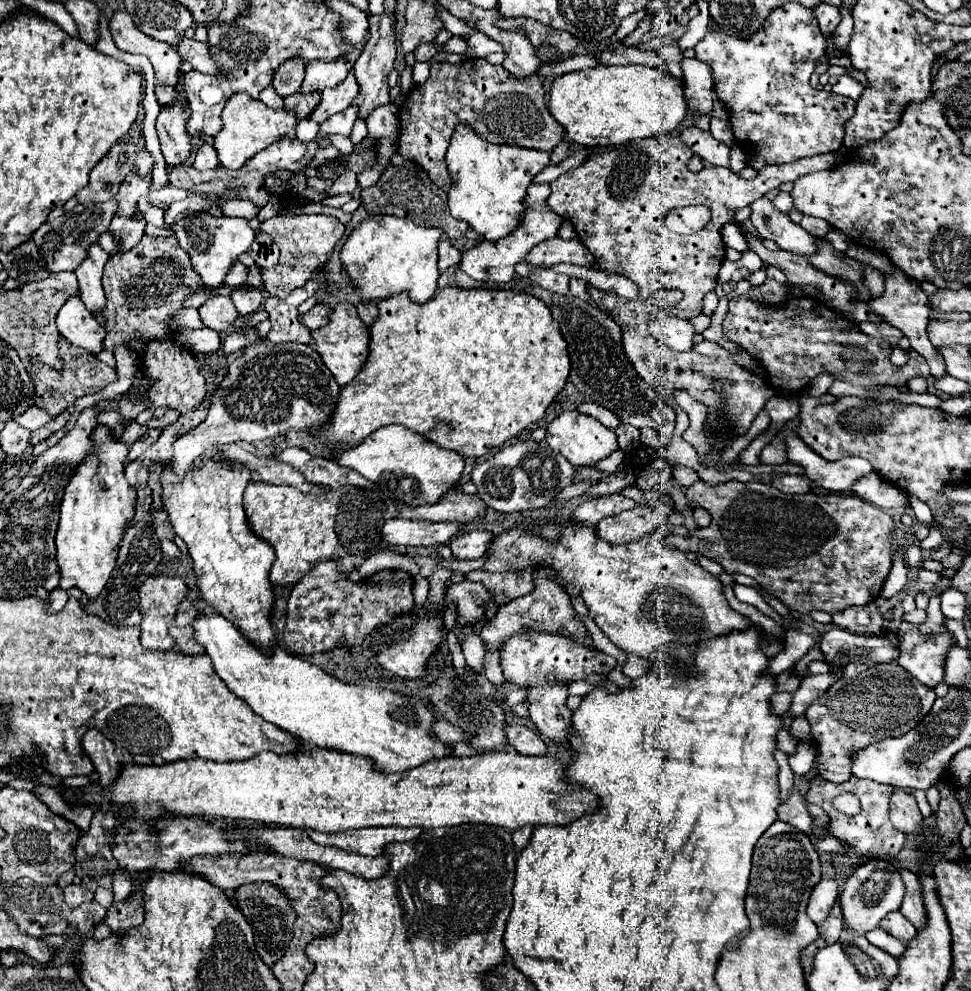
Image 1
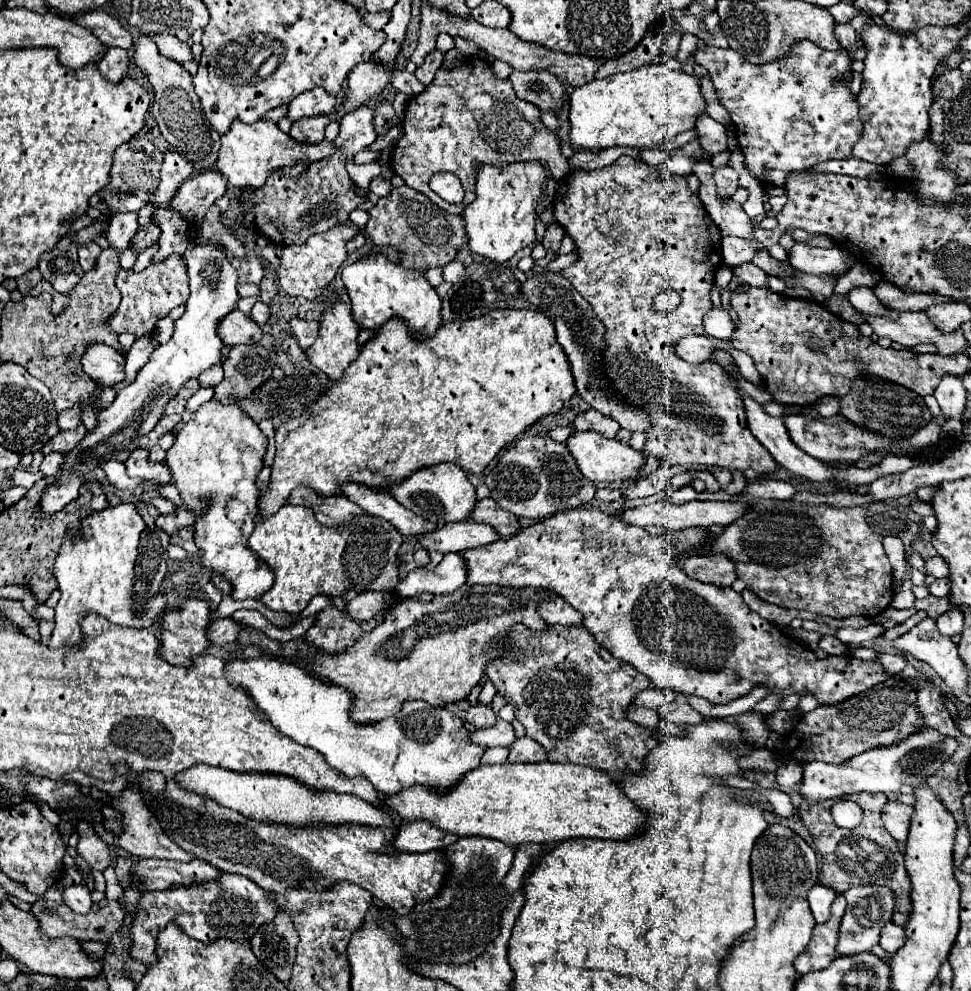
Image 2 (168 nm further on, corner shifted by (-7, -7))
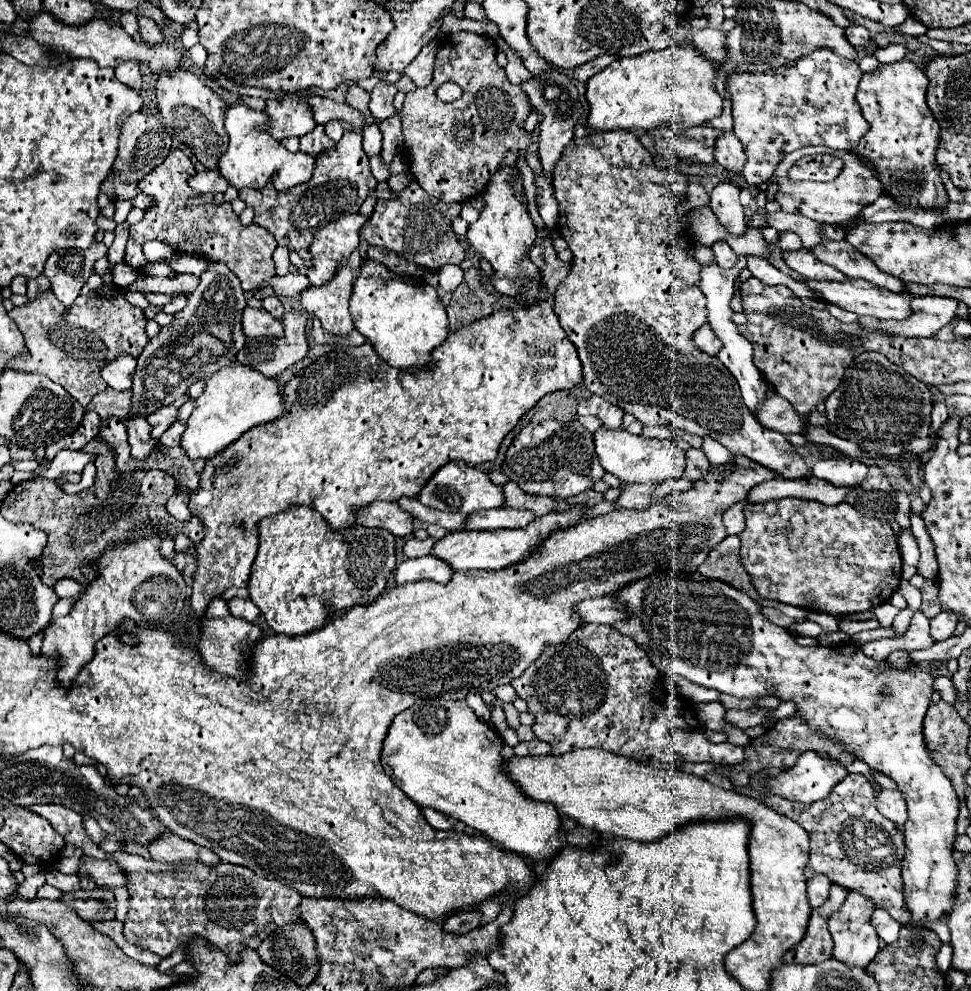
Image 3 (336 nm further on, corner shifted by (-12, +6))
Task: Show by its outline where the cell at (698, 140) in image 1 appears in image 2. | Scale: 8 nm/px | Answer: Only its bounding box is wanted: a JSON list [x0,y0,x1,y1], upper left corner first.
[713,166,737,200]

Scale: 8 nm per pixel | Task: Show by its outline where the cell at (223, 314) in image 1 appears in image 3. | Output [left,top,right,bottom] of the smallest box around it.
[242,307,284,337]

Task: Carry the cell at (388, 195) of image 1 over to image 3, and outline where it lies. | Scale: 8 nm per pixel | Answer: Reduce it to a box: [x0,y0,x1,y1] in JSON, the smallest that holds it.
[362,181,464,269]

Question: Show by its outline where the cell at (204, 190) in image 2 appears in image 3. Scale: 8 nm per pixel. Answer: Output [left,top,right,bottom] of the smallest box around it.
[188,169,228,193]

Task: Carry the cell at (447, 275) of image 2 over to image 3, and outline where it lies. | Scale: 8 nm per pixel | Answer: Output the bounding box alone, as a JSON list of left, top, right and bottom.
[438,265,462,291]

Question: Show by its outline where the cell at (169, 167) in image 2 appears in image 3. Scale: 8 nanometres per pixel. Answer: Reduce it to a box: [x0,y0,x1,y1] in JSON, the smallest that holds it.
[124,149,276,291]

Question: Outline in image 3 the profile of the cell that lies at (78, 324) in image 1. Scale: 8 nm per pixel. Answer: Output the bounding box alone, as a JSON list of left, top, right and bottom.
[100,353,136,391]

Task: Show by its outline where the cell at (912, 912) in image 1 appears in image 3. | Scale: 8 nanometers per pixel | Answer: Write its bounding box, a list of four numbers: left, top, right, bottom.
[758,775,910,925]

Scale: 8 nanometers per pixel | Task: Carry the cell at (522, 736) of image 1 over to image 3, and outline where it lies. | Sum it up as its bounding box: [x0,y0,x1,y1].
[514,739,550,755]

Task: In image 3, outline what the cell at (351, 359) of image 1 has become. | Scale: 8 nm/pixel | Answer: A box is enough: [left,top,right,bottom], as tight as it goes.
[300,267,352,337]

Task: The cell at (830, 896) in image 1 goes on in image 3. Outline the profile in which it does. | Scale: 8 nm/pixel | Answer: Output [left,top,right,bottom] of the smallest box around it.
[808,875,832,909]

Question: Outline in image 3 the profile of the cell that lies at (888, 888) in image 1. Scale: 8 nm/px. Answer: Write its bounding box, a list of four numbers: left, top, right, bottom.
[830,893,878,967]

